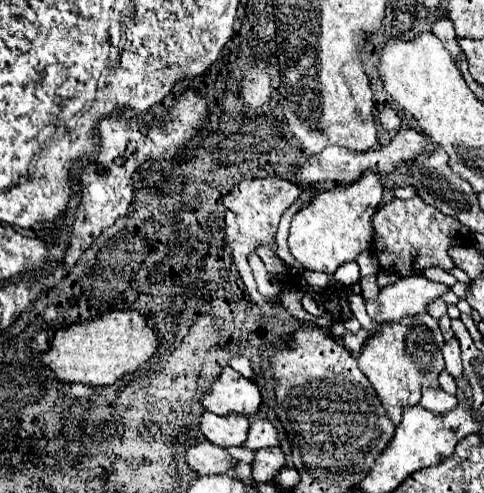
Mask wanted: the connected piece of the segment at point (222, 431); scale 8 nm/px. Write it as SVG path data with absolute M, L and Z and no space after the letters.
M203 412L199 420L199 430L205 434L209 442L221 448L229 448L229 446L241 446L247 440L249 422L243 414L217 416L211 412Z

